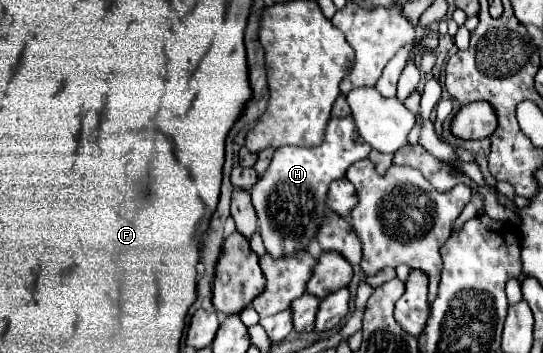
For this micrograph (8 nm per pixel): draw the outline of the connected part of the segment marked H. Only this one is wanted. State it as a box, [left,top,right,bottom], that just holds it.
[250,116,370,256]

